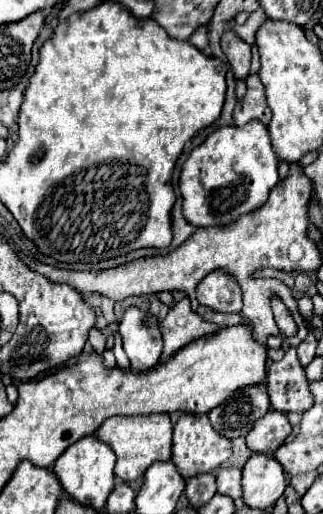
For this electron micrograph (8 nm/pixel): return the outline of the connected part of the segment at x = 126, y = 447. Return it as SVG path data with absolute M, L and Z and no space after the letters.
M155 413L155 415L133 415L133 417L109 417L103 421L101 431L97 431L97 437L111 445L111 449L117 455L115 475L129 483L145 475L145 471L155 461L169 461L171 459L171 431L173 423L167 413Z

